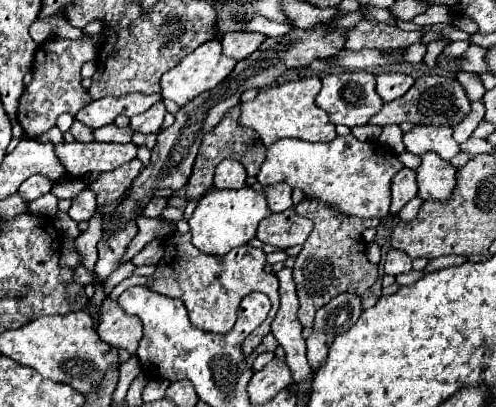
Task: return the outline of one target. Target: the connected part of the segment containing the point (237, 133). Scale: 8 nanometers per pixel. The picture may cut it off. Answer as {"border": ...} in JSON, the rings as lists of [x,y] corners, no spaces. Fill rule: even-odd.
{"border":[[[239,105],[231,107],[223,115],[223,119],[219,121],[219,125],[215,129],[211,129],[203,137],[203,143],[199,147],[199,155],[197,155],[197,161],[195,161],[195,167],[193,167],[193,175],[191,175],[191,179],[189,179],[187,187],[185,187],[189,199],[201,197],[213,185],[213,171],[227,157],[239,157],[239,161],[243,163],[243,167],[249,171],[251,177],[255,177],[259,173],[259,167],[261,167],[263,159],[265,159],[265,145],[261,143],[261,139],[259,139],[259,135],[255,131],[239,125],[237,119],[239,119]]]}

